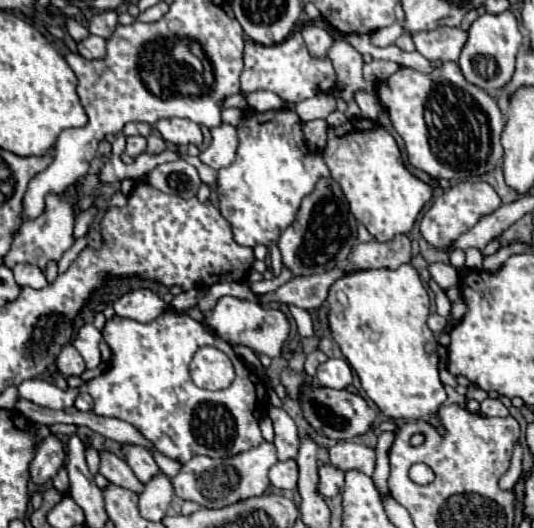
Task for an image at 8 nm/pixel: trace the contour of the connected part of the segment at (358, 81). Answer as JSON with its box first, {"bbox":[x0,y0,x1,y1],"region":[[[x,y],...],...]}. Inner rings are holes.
{"bbox":[331,39,375,119],"region":[[[335,39],[335,45],[331,47],[331,59],[333,59],[333,67],[337,73],[339,87],[341,87],[337,97],[343,97],[349,103],[349,109],[345,111],[347,119],[357,119],[361,117],[361,113],[353,101],[353,93],[357,89],[367,89],[369,93],[375,93],[375,83],[363,79],[361,53],[355,51],[345,39]]]}

